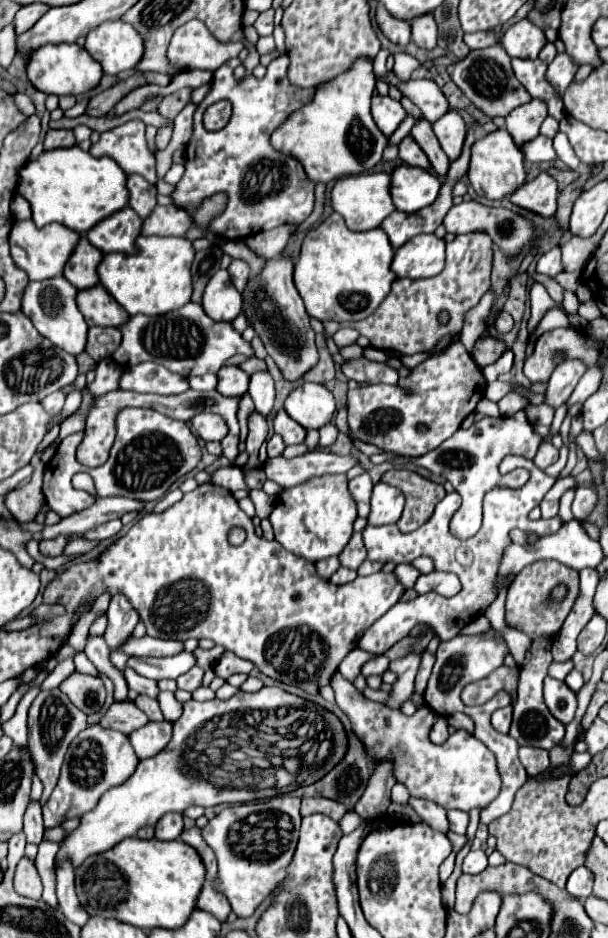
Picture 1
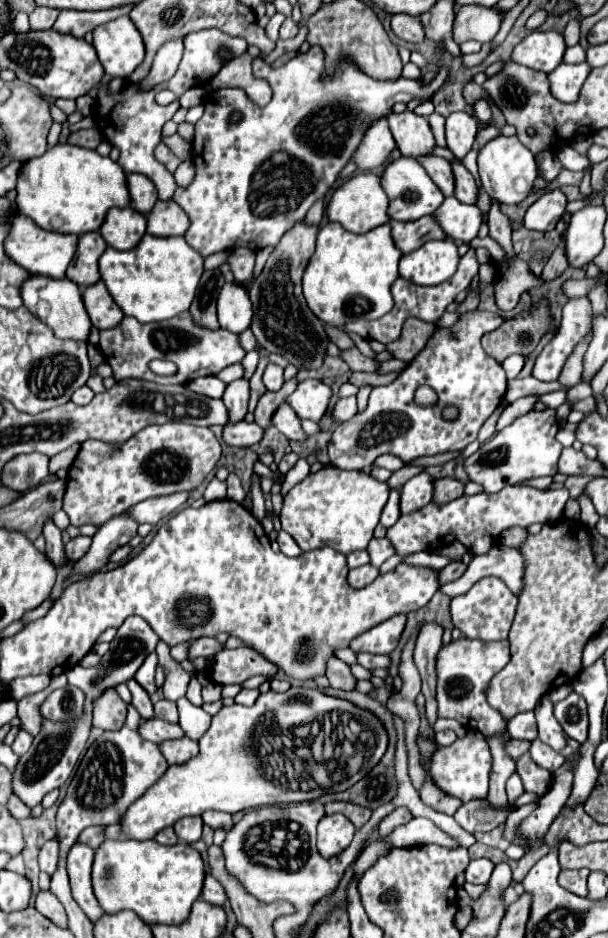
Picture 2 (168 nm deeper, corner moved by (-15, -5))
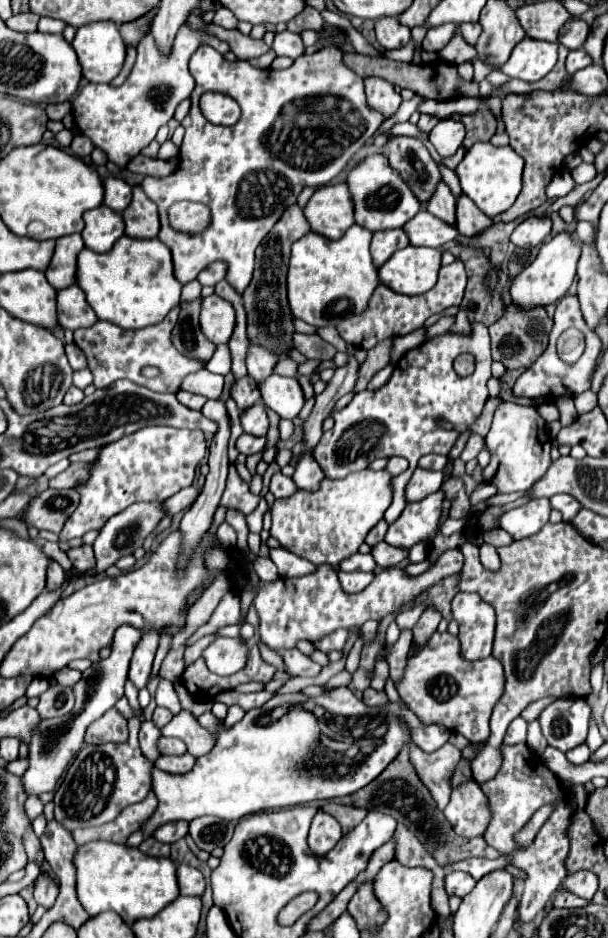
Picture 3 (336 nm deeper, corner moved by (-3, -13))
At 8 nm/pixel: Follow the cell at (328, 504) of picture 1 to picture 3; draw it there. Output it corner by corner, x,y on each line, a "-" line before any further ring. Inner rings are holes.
365,468
341,480
325,478
321,482
321,488
315,492
297,490
287,500
275,500
271,508
271,536
277,538
285,550
317,566
335,566
347,556
355,554
365,542
367,532
383,518
393,500
391,480
393,476
387,470

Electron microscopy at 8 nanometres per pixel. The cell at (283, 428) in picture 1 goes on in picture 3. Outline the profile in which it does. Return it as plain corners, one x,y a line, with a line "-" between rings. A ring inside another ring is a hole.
261,402
253,404
253,408
247,408
239,414
243,432
253,434
253,436
265,436
267,428
269,428
269,420
267,420
267,412
265,406

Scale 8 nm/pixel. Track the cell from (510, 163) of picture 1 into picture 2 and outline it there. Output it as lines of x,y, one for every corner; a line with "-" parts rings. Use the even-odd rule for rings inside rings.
497,136
487,142
477,158
479,178
483,182
485,192
501,202
501,204
517,204
529,196
533,190
533,182
537,178
537,166
533,154
517,140
517,136

